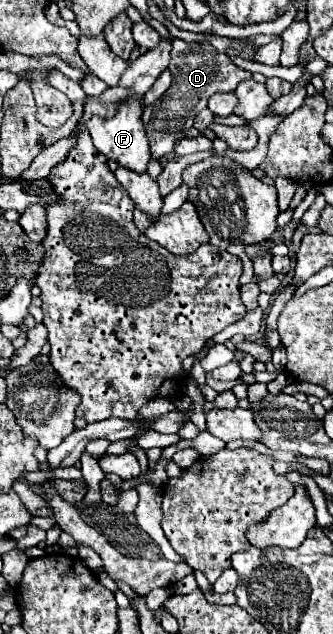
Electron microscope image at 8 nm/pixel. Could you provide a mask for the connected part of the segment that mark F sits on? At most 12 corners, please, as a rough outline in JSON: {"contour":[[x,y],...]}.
{"contour":[[129,98],[113,118],[93,116],[95,148],[137,174],[151,160],[143,104]]}

